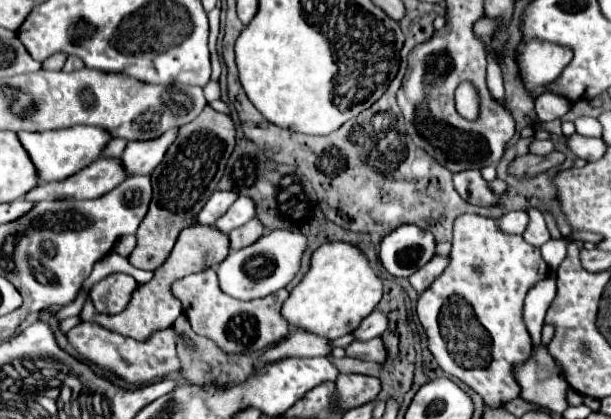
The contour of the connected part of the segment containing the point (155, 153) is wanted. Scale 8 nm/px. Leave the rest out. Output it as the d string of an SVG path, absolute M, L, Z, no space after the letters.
M177 128L169 130L161 138L155 138L151 142L129 142L123 156L121 164L129 176L137 174L151 174L153 168L163 160L163 154L167 146L175 140Z

